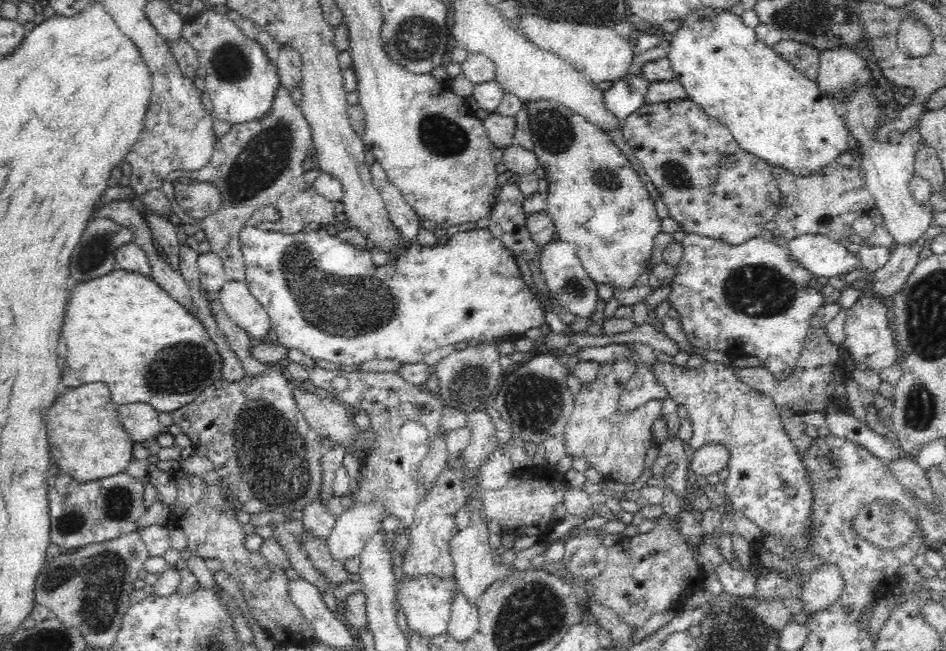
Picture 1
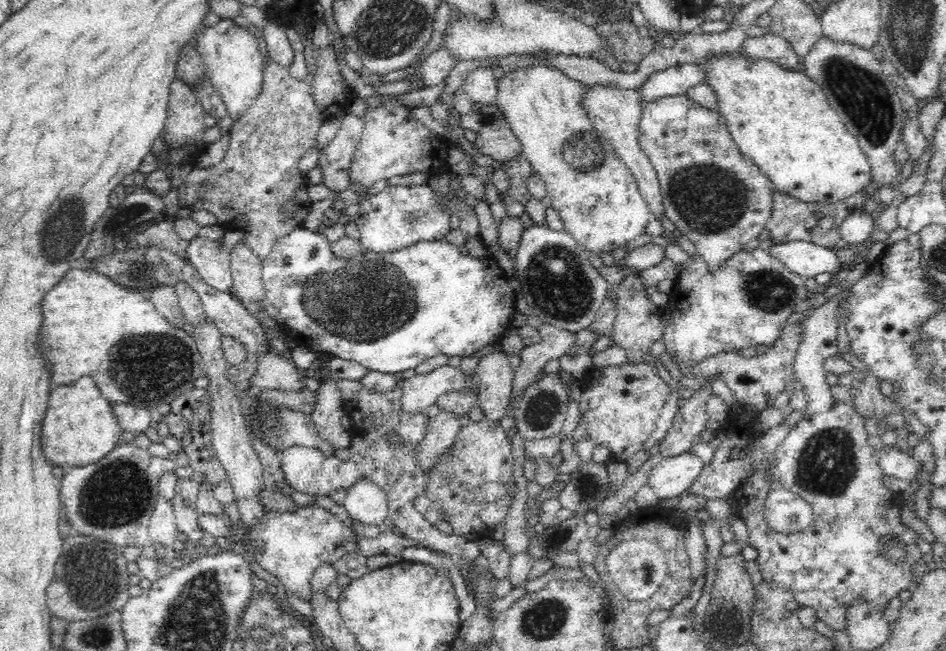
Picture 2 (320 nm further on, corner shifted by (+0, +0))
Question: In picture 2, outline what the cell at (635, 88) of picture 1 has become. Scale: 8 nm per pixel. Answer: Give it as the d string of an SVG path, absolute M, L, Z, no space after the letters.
M681 64L655 72L638 88L642 104L654 102L665 96L676 96L703 83L701 65Z

